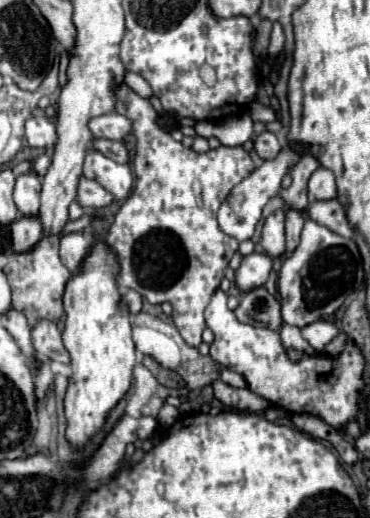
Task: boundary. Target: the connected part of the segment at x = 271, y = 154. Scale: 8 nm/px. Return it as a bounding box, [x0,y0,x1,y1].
[255,132,281,160]

